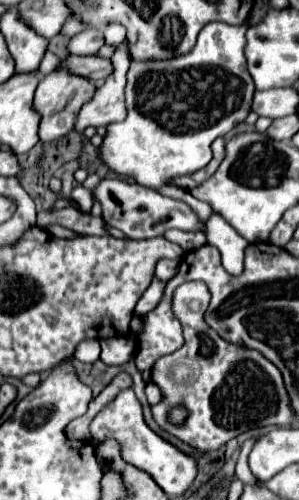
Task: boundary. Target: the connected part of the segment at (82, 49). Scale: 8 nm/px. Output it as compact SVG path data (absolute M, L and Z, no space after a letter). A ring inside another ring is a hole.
M86 28L84 32L76 34L70 40L68 50L70 50L70 54L90 56L90 54L96 54L102 46L104 46L104 34L100 30L96 30L96 28Z

